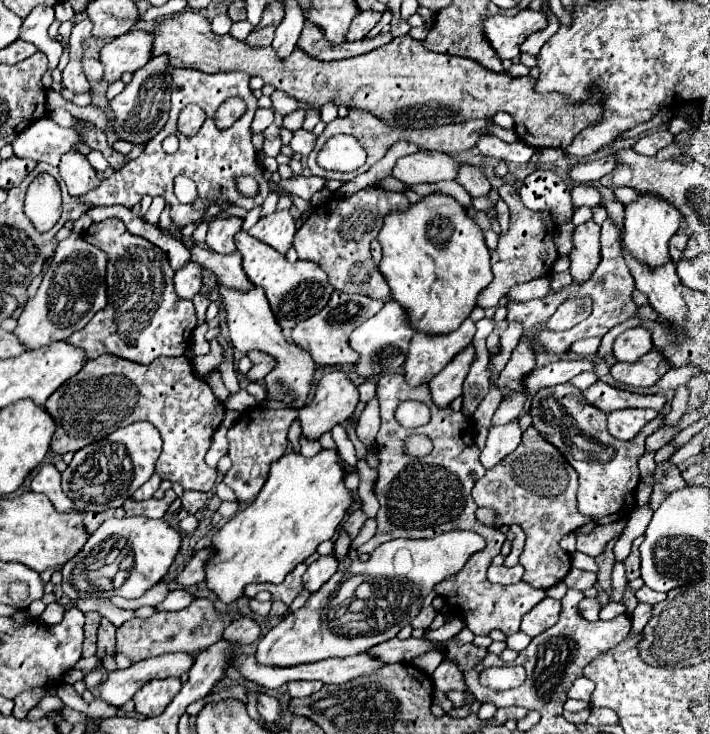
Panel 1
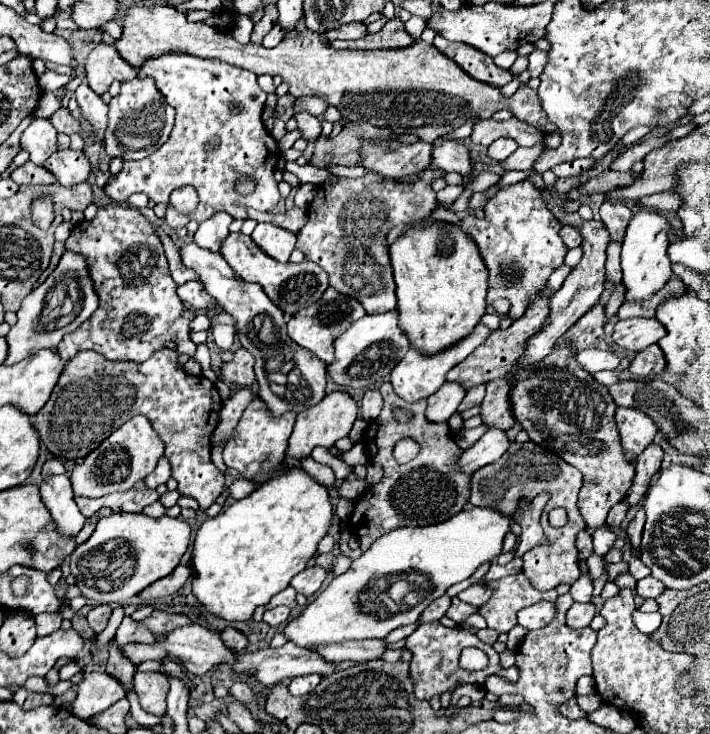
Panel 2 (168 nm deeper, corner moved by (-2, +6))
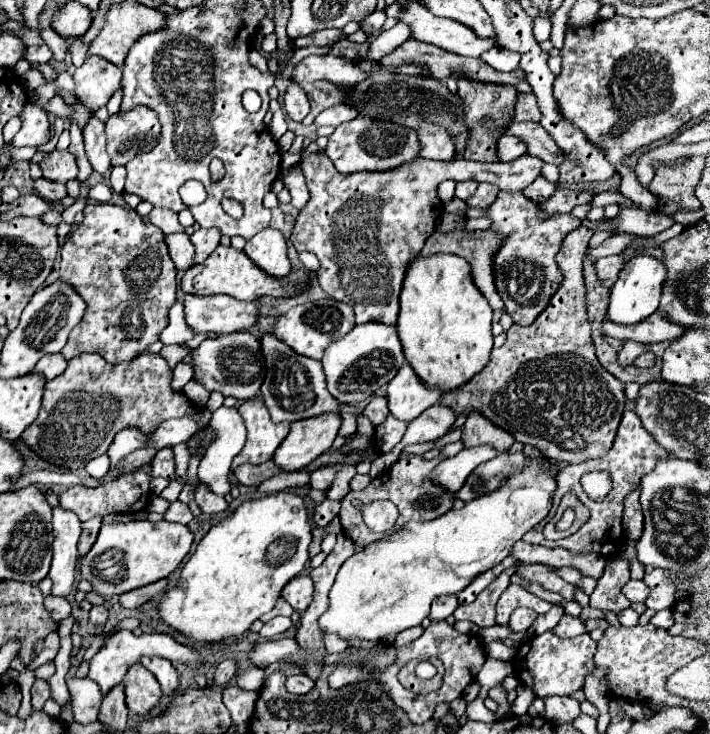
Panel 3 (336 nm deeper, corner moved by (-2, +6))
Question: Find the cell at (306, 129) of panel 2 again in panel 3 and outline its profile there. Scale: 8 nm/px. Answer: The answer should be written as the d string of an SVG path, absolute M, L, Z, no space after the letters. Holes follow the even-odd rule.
M291 82L287 86L283 108L285 108L287 116L295 122L301 122L309 114L309 98L307 98L307 94L303 92L303 88L299 84Z

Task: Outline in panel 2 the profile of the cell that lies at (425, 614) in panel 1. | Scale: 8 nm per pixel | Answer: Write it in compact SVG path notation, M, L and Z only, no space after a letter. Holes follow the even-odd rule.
M441 596L441 598L437 598L437 600L433 600L425 610L423 610L423 614L419 616L419 620L417 620L417 624L425 624L425 622L433 622L433 620L439 620L445 612L447 612L447 608L449 608L449 602L451 602L451 598L449 596Z

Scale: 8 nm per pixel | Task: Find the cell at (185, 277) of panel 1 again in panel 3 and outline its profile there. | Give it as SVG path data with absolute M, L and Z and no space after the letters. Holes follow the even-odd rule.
M185 296L185 322L195 332L231 334L247 330L259 322L259 310L255 304L241 302L229 296Z

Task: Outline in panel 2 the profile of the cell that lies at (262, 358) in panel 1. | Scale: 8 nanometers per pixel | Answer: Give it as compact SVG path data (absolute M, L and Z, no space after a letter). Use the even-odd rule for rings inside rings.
M239 348L235 352L235 358L227 364L223 364L223 376L227 378L229 384L235 384L235 386L251 386L255 382L255 372L253 372L253 356L245 350L245 348Z

